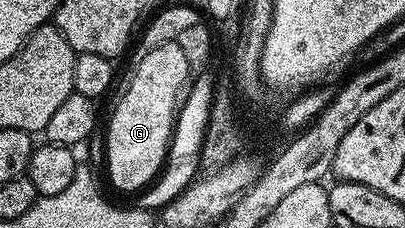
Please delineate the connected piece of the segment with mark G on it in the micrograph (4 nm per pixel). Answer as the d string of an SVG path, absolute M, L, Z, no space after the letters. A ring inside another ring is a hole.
M165 42L152 52L139 57L138 67L110 118L110 127L106 130L106 170L110 173L110 182L118 190L142 190L154 180L154 166L158 166L158 158L162 158L162 149L166 147L166 134L170 134L170 110L174 110L173 98L178 86L182 86L182 78L186 78L186 58L182 58L184 48L177 42Z

